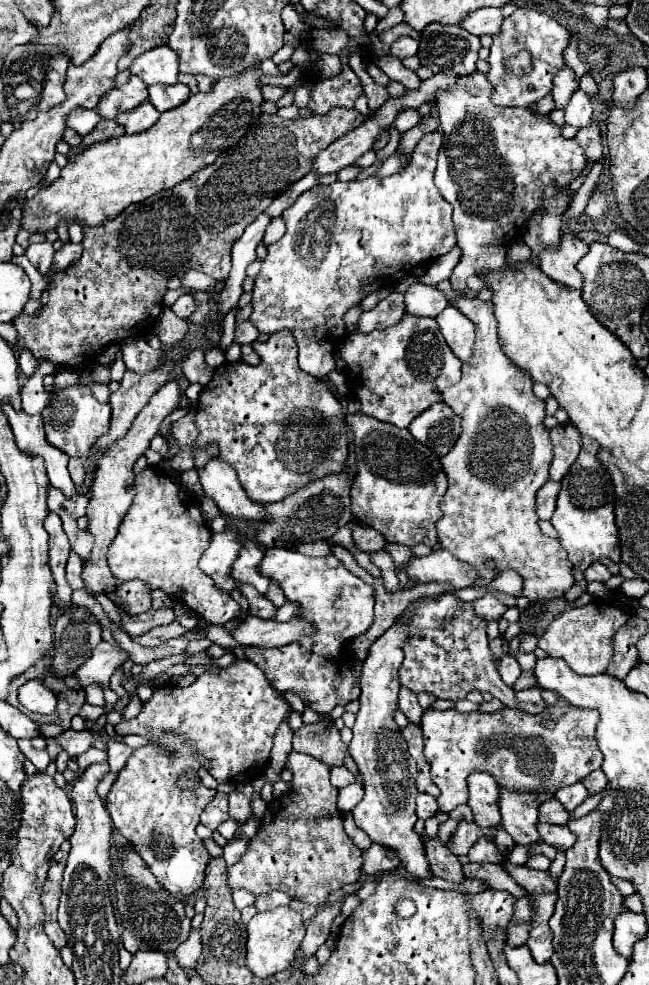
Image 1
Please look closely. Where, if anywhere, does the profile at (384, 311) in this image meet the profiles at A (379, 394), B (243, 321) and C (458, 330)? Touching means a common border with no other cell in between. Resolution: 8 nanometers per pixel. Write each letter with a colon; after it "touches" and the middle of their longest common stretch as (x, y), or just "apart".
A: touches (379, 329)
B: apart
C: apart

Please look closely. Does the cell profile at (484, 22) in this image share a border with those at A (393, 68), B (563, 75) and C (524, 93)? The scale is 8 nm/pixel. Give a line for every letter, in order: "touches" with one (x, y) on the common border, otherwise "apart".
A: apart
B: apart
C: touches (499, 30)

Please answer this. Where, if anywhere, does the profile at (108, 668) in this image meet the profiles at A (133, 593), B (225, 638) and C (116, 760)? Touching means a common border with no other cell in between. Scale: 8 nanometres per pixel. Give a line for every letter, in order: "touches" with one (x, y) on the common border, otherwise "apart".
A: apart
B: apart
C: apart

